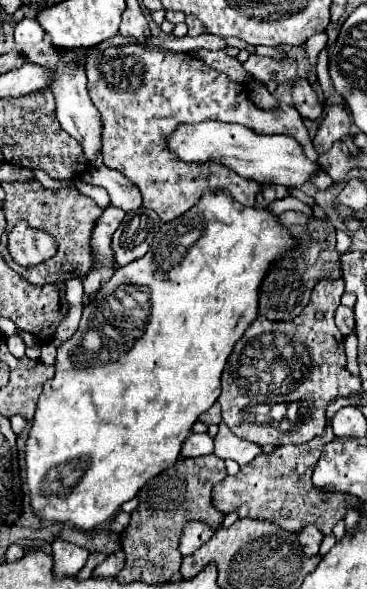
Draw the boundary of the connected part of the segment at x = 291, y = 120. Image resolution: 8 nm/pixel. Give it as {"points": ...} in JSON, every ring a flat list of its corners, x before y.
{"points":[[135,43,113,45,107,49,85,51,85,71,89,79,89,97,103,121,101,151,105,165,121,171,129,181,133,181,143,195,143,207,153,209,163,223,187,213,207,191,227,189,235,201,255,205,255,195,261,190,261,184,239,177,223,165,185,163,169,153,163,141,181,123,219,119,241,123,261,135,291,135,303,147,307,159,317,163,311,137,293,105,279,103,277,109,265,111,249,99,239,83,233,83,223,73,209,69,189,53,165,53,159,49,145,49]]}

